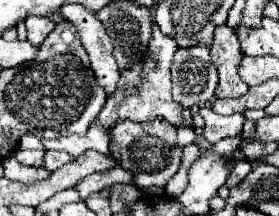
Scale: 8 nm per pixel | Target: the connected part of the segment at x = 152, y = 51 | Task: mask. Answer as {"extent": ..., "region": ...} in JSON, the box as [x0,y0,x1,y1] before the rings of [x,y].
{"extent":[43,26,193,158],"region":[[[153,26],[153,36],[149,40],[147,46],[147,54],[143,60],[139,62],[131,62],[129,66],[125,66],[125,70],[121,72],[121,78],[117,82],[115,92],[107,98],[103,110],[99,112],[97,120],[91,124],[91,128],[87,130],[85,136],[61,136],[55,140],[45,140],[43,146],[47,150],[63,150],[67,154],[71,154],[71,158],[79,158],[85,150],[95,150],[99,154],[109,154],[109,136],[111,136],[111,126],[115,126],[119,120],[133,120],[133,122],[145,122],[145,120],[153,120],[153,118],[165,118],[167,122],[175,124],[175,126],[187,126],[193,128],[185,118],[183,118],[183,106],[179,102],[173,100],[171,96],[171,60],[175,56],[175,40],[167,38],[165,34],[161,34],[159,26]]]}

